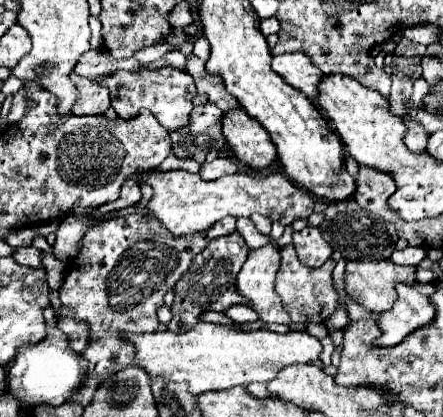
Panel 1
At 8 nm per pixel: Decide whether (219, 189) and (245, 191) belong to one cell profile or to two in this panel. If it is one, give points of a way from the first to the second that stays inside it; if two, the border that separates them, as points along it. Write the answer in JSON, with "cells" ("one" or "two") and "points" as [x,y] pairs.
{"cells":"one","points":[[232,199]]}

